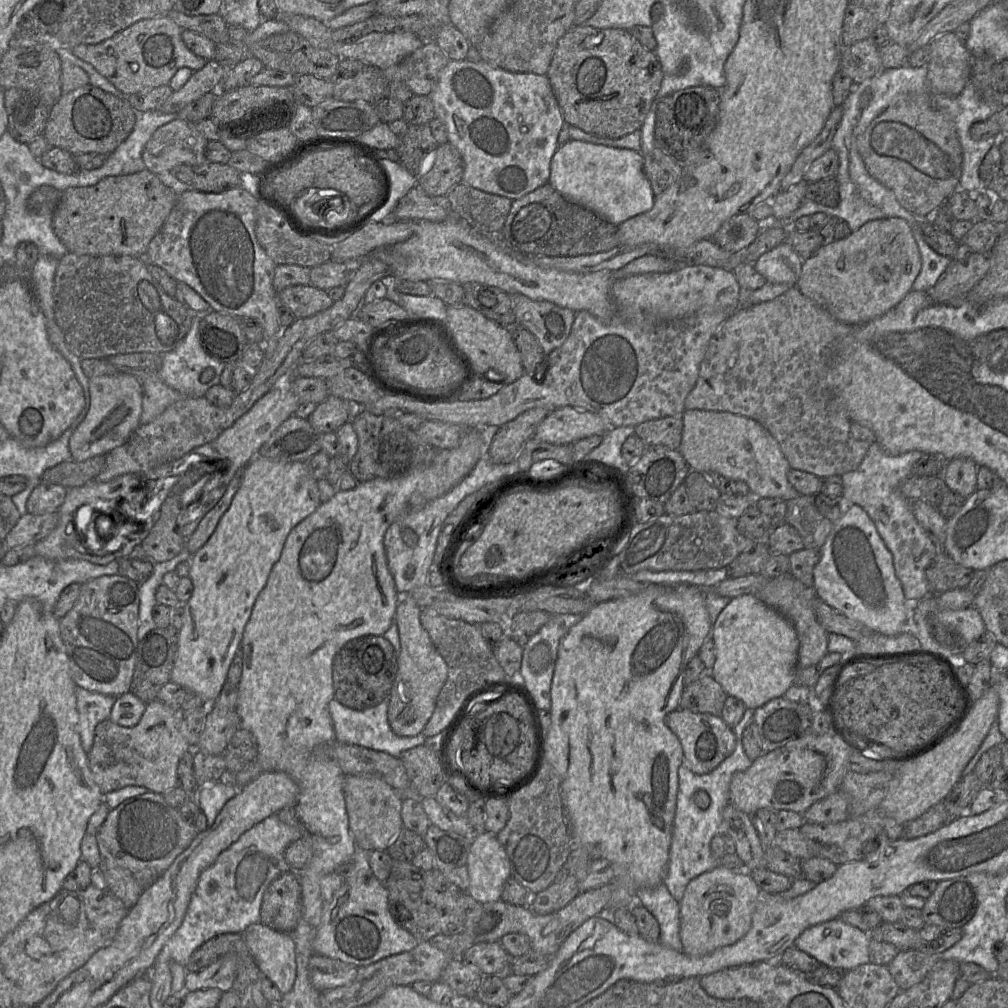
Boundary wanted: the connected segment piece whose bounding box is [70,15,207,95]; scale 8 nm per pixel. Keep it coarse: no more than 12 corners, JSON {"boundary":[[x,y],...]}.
{"boundary":[[167,15],[70,48],[124,95],[206,60]]}

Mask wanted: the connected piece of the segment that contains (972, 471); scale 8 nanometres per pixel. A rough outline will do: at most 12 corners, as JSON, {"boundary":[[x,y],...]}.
{"boundary":[[954,458],[943,470],[949,490],[968,498],[976,489],[977,464]]}

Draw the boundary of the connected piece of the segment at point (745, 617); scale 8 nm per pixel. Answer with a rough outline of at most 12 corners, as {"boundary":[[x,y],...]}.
{"boundary":[[755,595],[712,625],[708,672],[754,710],[794,684],[788,619]]}

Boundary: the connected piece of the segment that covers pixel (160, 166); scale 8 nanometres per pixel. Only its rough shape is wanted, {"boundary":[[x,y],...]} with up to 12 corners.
{"boundary":[[175,119],[153,133],[142,160],[155,175],[207,161],[195,123]]}

